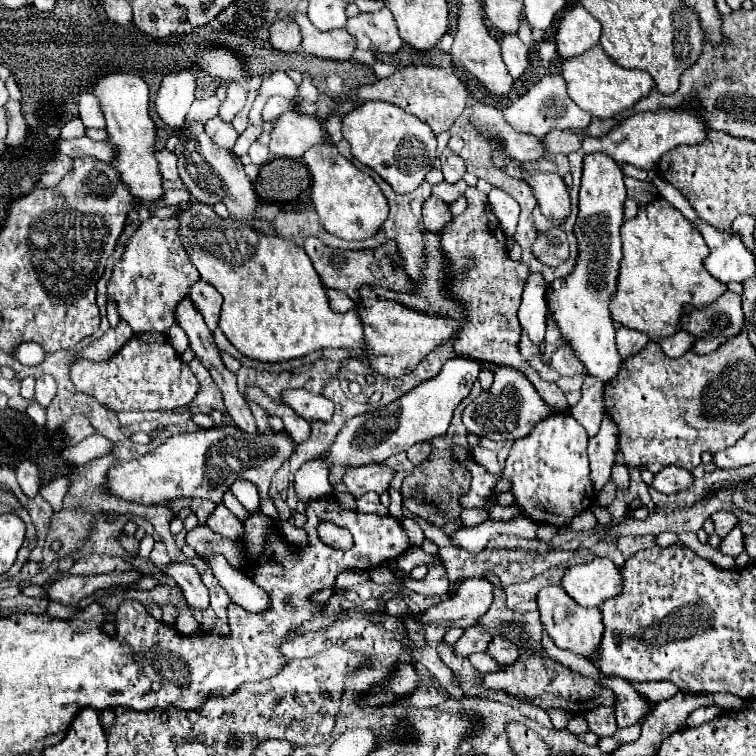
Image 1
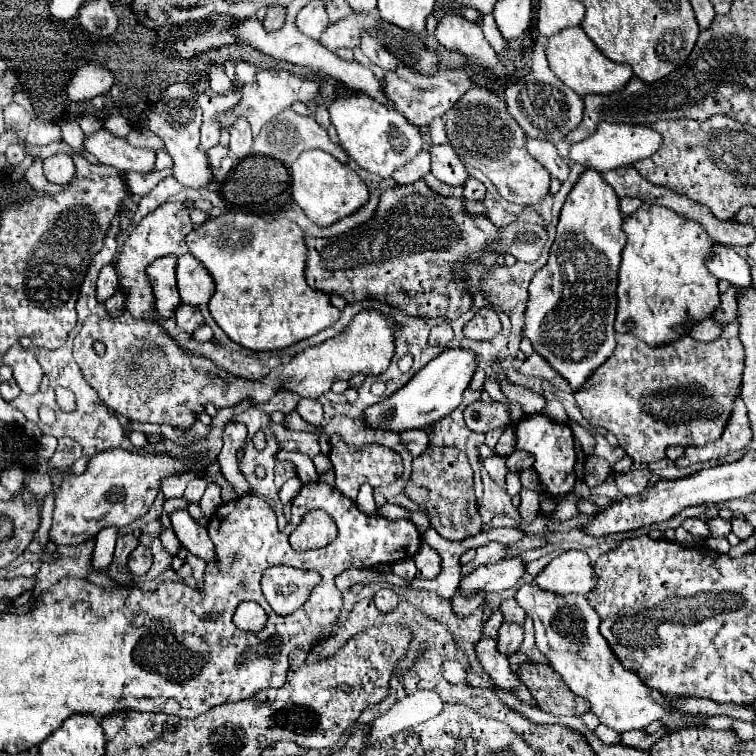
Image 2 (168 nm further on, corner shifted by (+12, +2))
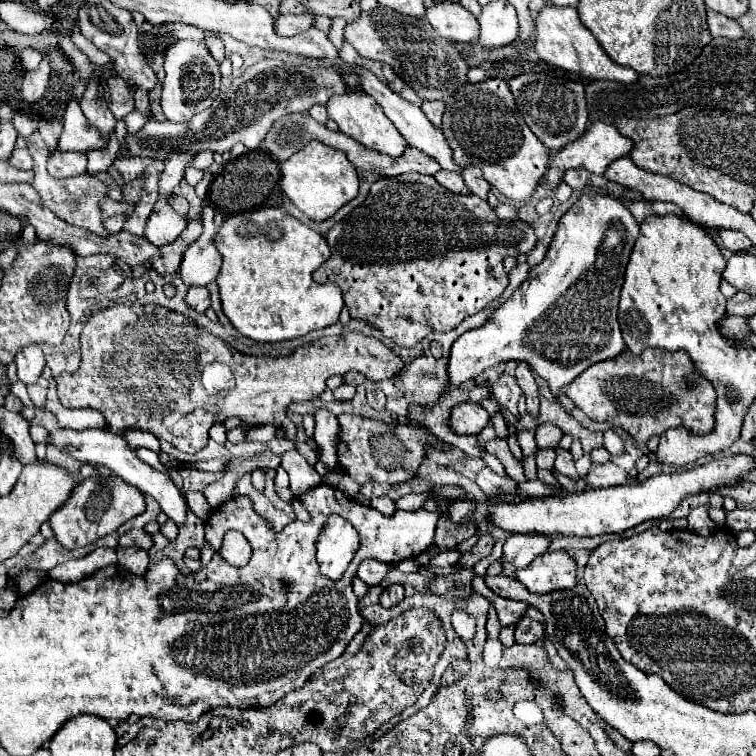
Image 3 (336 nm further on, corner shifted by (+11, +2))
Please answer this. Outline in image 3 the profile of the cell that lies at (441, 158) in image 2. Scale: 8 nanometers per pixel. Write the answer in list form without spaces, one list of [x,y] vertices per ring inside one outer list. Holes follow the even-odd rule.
[[[465,167],[461,177],[465,179],[465,185],[469,187],[469,191],[481,199],[487,199],[489,191],[491,191],[491,185],[485,181],[485,177],[481,175],[481,169],[479,167]]]

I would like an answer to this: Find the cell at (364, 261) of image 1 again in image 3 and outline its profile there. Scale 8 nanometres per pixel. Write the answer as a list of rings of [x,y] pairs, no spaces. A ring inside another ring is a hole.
[[[409,173],[409,175],[397,175],[397,177],[381,177],[377,179],[371,189],[367,199],[363,201],[363,205],[355,207],[343,221],[339,221],[327,235],[327,243],[331,247],[331,257],[313,273],[313,279],[319,283],[337,283],[343,291],[343,299],[345,299],[345,307],[349,309],[351,317],[357,321],[367,321],[373,327],[377,327],[387,339],[391,339],[395,345],[399,347],[415,347],[419,341],[423,341],[429,333],[447,333],[453,331],[465,317],[479,313],[481,309],[485,309],[493,299],[499,299],[508,285],[508,272],[503,266],[503,261],[507,255],[517,257],[519,253],[529,253],[535,243],[537,237],[531,229],[531,225],[527,225],[525,221],[503,221],[497,217],[495,209],[491,209],[491,205],[483,199],[477,199],[477,195],[455,195],[451,191],[447,191],[445,187],[441,187],[431,175],[417,175],[417,173]]]

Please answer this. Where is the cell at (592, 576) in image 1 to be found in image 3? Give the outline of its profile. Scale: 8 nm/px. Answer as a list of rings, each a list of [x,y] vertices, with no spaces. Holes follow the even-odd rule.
[[[565,551],[537,555],[525,569],[515,573],[529,593],[551,593],[575,587],[575,561]]]

